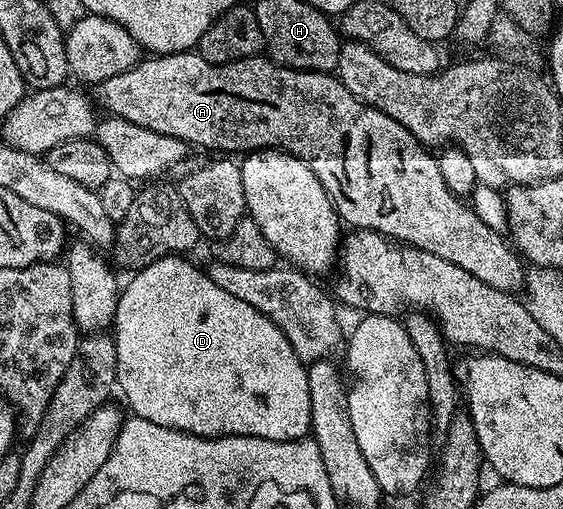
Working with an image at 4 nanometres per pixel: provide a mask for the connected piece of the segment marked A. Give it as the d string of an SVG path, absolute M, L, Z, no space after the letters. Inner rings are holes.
M191 50L179 51L173 55L141 58L139 63L135 63L130 69L126 69L126 73L118 73L118 77L106 77L106 81L95 84L94 91L96 91L96 95L94 94L95 102L101 108L104 106L108 110L105 112L109 116L117 115L126 121L134 121L134 125L142 125L142 129L154 129L154 133L162 133L166 137L178 137L193 148L209 147L210 150L216 151L212 153L236 153L232 151L247 153L261 149L287 151L288 154L301 159L306 165L310 165L310 169L314 169L314 177L318 177L318 181L322 181L322 189L326 189L334 209L349 228L377 231L380 235L387 235L389 239L401 245L417 247L419 251L425 251L426 253L434 253L434 257L442 257L442 261L450 261L454 265L458 265L458 269L466 269L466 273L478 277L478 281L482 281L499 291L516 293L519 292L519 287L521 290L525 286L526 267L521 256L513 250L505 236L505 240L500 236L501 232L497 228L486 225L486 221L482 221L482 217L478 217L463 198L457 198L446 187L437 156L433 153L431 155L428 152L431 150L425 144L419 143L410 133L410 129L398 125L398 121L394 121L394 117L386 117L386 113L366 105L360 99L356 99L354 93L350 93L350 89L346 89L346 85L342 85L335 74L327 71L299 71L293 67L283 67L280 63L273 63L271 59L263 54L251 55L249 59L239 59L233 63L211 63L202 58L195 50Z

